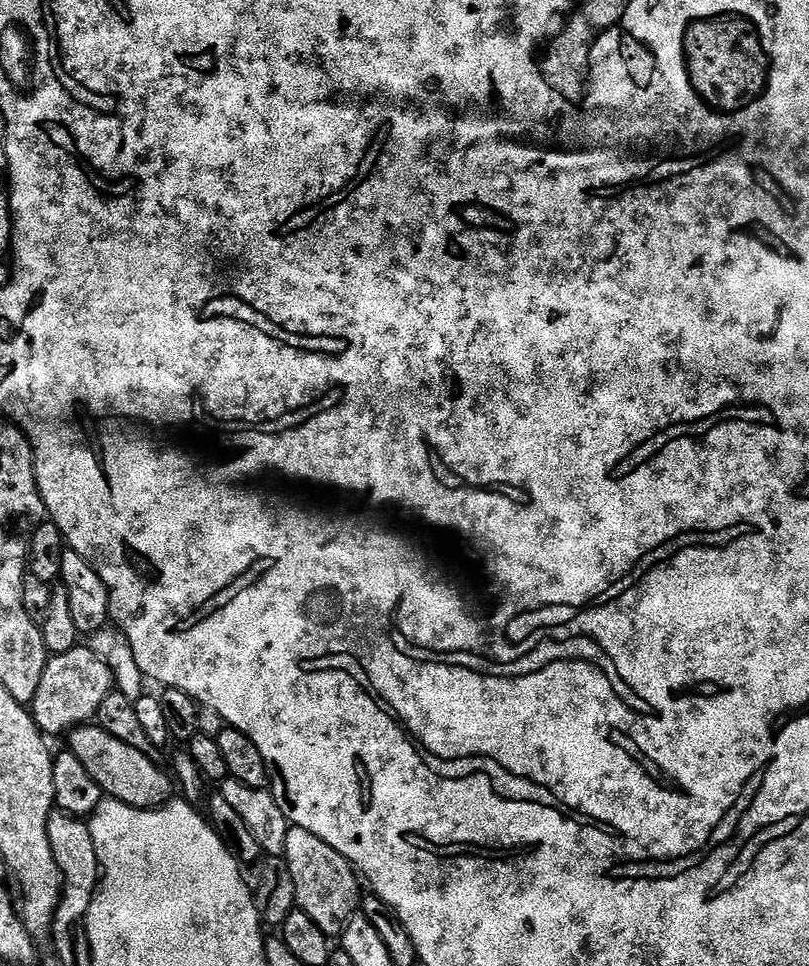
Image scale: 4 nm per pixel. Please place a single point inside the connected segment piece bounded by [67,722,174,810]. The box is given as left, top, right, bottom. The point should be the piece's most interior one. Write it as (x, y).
(124, 774)

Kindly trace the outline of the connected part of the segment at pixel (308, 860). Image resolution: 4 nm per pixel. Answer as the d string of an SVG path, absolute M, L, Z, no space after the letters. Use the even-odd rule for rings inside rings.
M295 826L289 827L286 834L283 857L290 866L290 878L294 878L299 911L310 914L329 938L339 937L348 919L357 915L362 904L362 880L356 869L338 850L326 846L322 838Z

